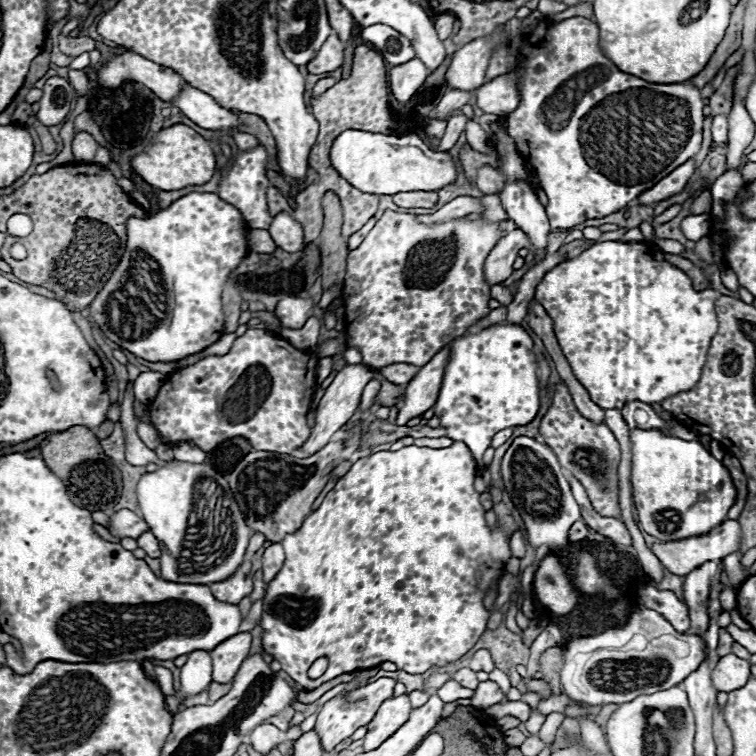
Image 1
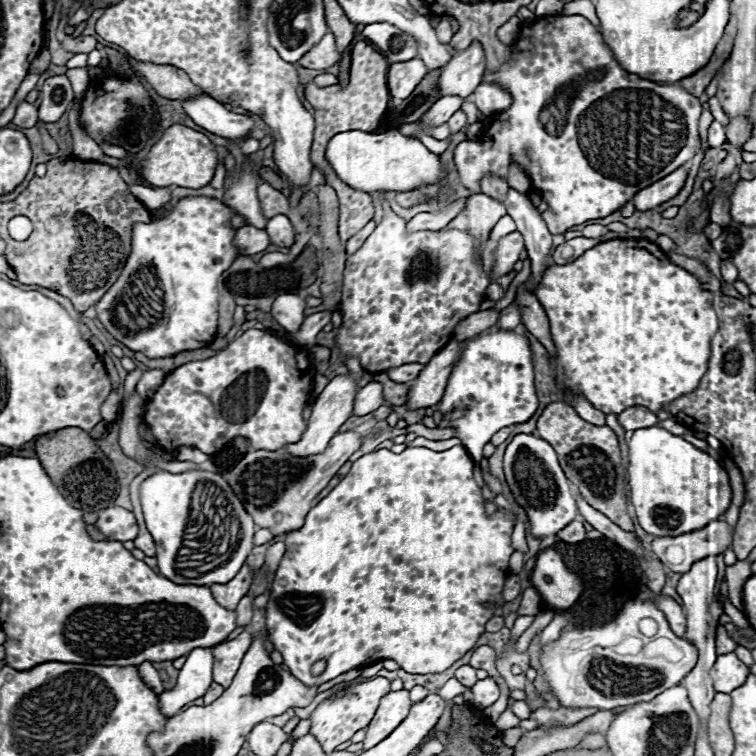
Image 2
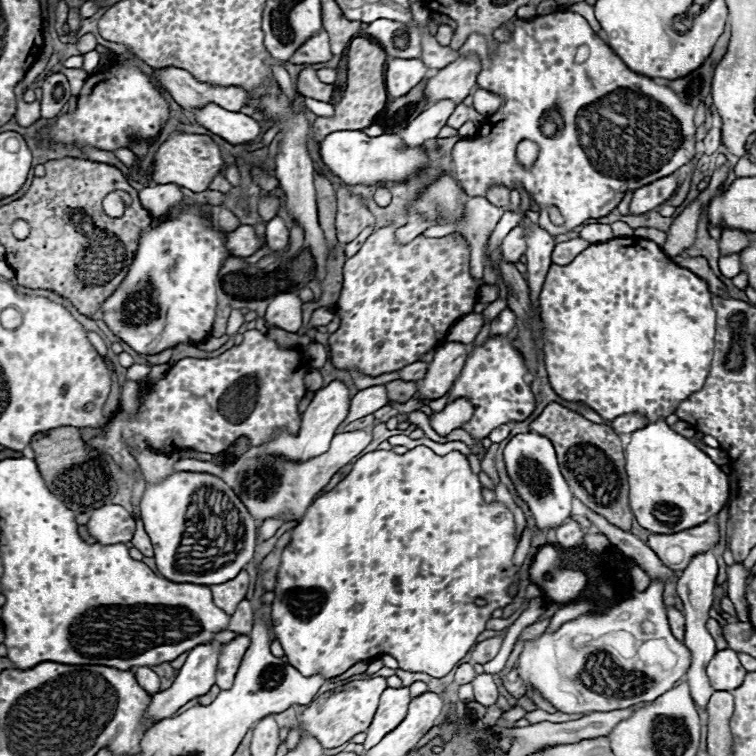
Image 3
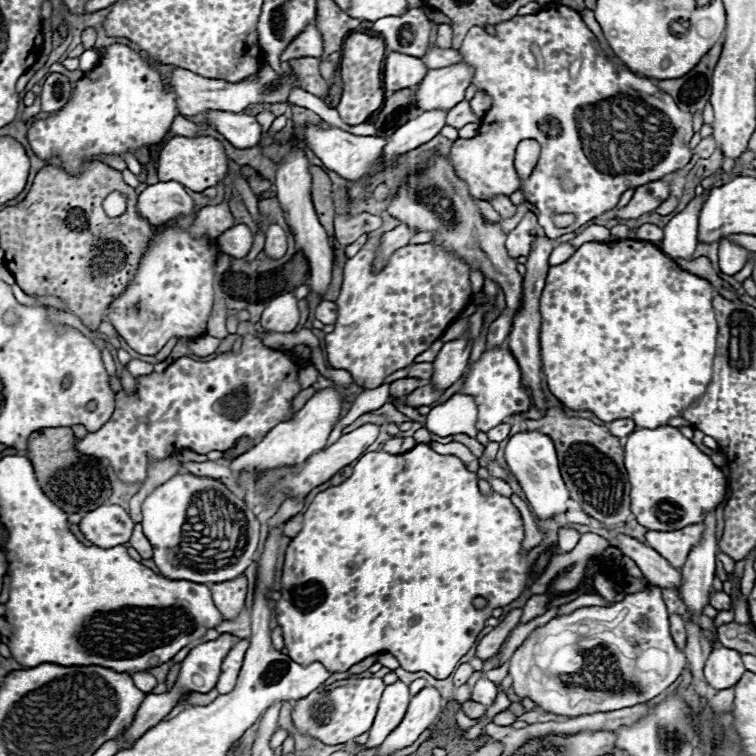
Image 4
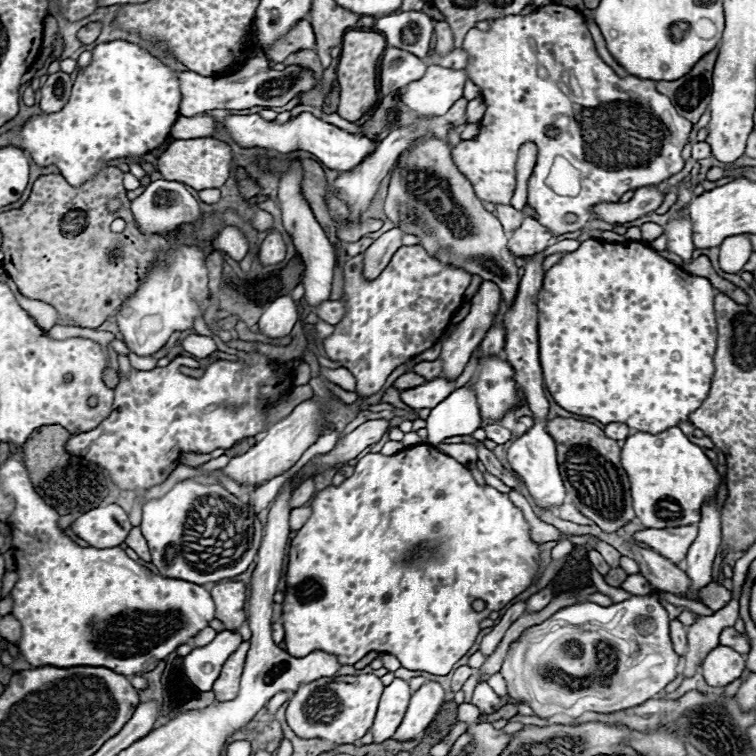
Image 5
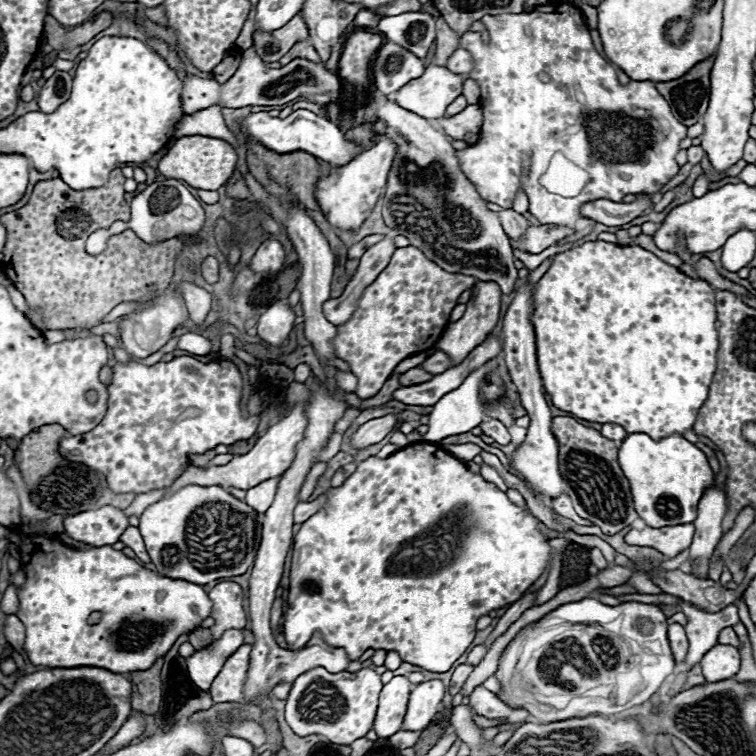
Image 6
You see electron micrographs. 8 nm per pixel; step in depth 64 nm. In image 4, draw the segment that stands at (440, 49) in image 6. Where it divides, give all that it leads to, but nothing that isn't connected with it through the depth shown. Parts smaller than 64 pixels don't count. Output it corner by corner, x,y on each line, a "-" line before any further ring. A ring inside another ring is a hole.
440,24
438,26
438,38
436,38
436,46
440,48
450,48
452,44
452,28
448,24

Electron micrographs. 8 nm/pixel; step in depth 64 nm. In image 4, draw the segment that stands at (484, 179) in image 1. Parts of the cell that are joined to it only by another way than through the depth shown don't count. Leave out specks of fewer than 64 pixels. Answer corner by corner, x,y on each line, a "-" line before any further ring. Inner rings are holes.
504,194
492,196
492,198
490,198
490,204
502,214
502,218
510,218
510,216
514,216
514,212
516,212
516,206
514,206
514,204
510,202
510,198
504,196

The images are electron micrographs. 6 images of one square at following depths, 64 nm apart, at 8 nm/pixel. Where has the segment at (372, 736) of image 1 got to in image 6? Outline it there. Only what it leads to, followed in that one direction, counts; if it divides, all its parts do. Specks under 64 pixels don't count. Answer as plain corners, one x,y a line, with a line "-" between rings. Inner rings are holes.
394,676
388,684
384,684
380,692
378,714
374,720
374,730
378,738
390,738
402,726
408,696
412,692
412,684
406,676

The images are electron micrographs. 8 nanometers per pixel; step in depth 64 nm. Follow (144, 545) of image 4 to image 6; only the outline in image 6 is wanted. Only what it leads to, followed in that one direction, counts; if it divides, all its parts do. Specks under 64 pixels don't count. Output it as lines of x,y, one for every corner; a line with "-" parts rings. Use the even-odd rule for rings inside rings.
130,526
130,528
120,536
120,542
124,542
126,546
130,546
130,548
136,552
138,560
142,560
142,562
150,562
150,556
148,556
148,552
146,552
146,548
144,548
144,540
142,540
138,528

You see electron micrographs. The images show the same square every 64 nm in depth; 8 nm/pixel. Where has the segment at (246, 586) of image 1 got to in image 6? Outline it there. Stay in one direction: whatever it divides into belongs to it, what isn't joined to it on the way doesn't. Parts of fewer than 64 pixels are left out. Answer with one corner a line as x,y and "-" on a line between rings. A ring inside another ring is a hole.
220,582
220,584
216,584
216,586
208,592
208,596
210,596
210,600
214,602
214,606
212,606
212,618
216,620
216,624
210,628
214,640
216,640
218,636
222,636
222,632
226,632
226,630
244,628
244,626
246,626
246,612
244,612
244,606
242,606
244,594
242,594
240,584
236,584
236,582

